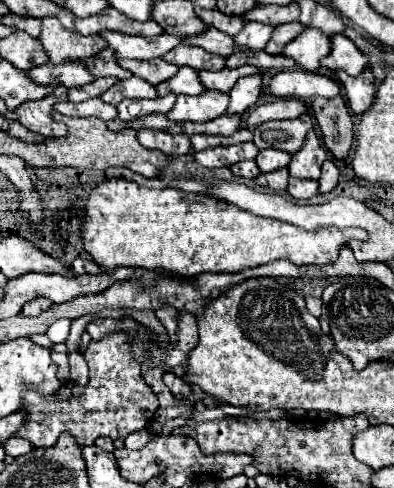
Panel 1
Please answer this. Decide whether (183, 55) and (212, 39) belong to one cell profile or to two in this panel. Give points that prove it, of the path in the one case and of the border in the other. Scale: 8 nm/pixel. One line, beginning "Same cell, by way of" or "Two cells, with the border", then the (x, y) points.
Two cells, with the border (181, 43), (199, 46), (204, 48), (204, 50), (211, 52), (212, 54), (217, 54), (226, 57)

